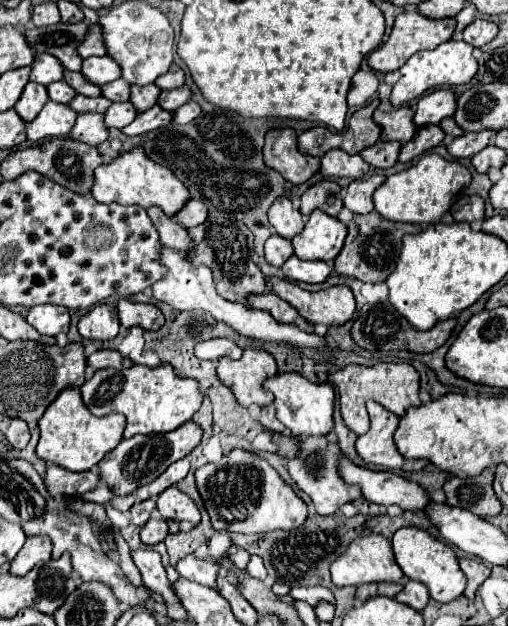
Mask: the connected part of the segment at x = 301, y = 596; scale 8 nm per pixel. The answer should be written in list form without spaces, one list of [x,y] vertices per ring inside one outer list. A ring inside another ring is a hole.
[[[295,584],[295,586],[292,586],[289,594],[293,596],[295,600],[305,600],[305,602],[309,602],[311,606],[315,606],[319,600],[335,602],[331,590],[329,590],[329,588],[323,588],[323,586],[305,587]]]

